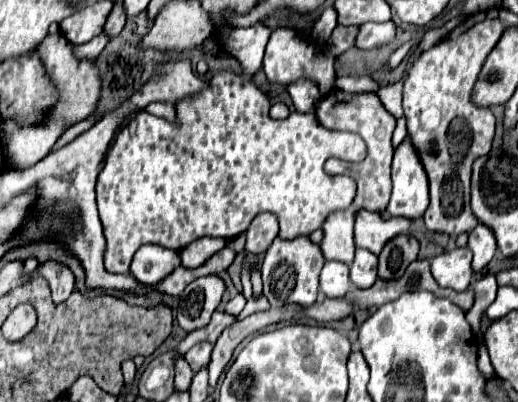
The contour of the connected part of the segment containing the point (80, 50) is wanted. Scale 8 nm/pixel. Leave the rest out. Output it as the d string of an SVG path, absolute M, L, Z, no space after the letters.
M99 34L99 36L95 36L91 42L87 42L87 44L83 44L83 46L77 46L75 54L77 54L77 58L93 60L93 58L97 58L97 56L101 54L101 50L107 46L107 42L109 42L109 36L107 36L107 34Z

